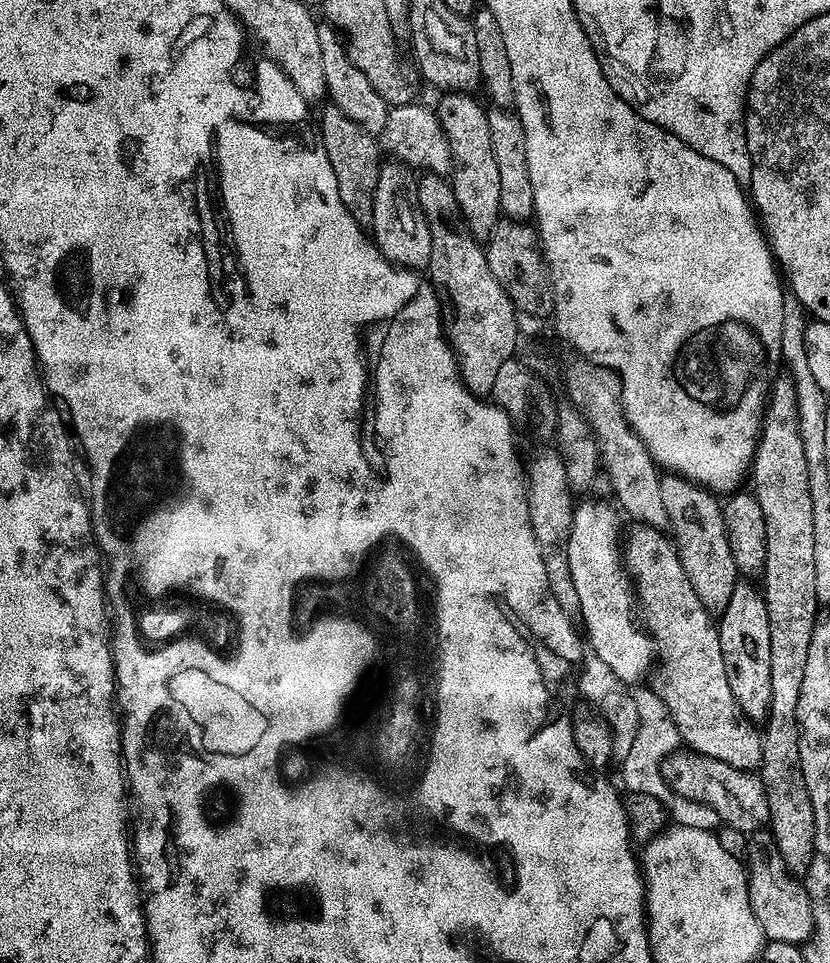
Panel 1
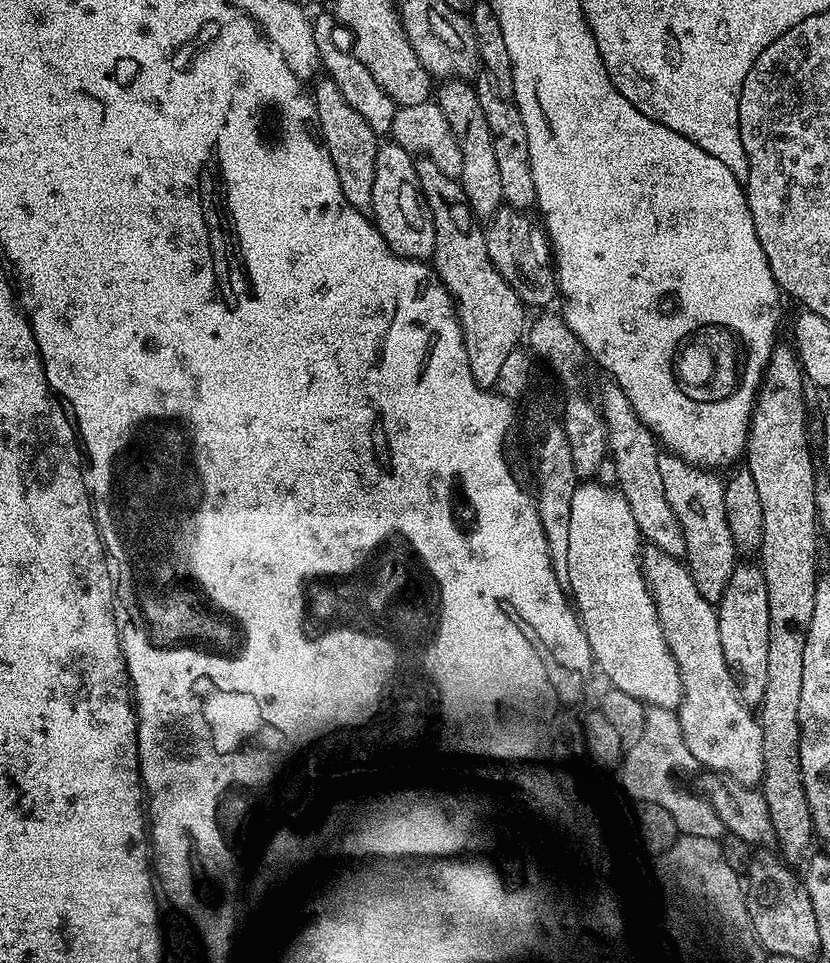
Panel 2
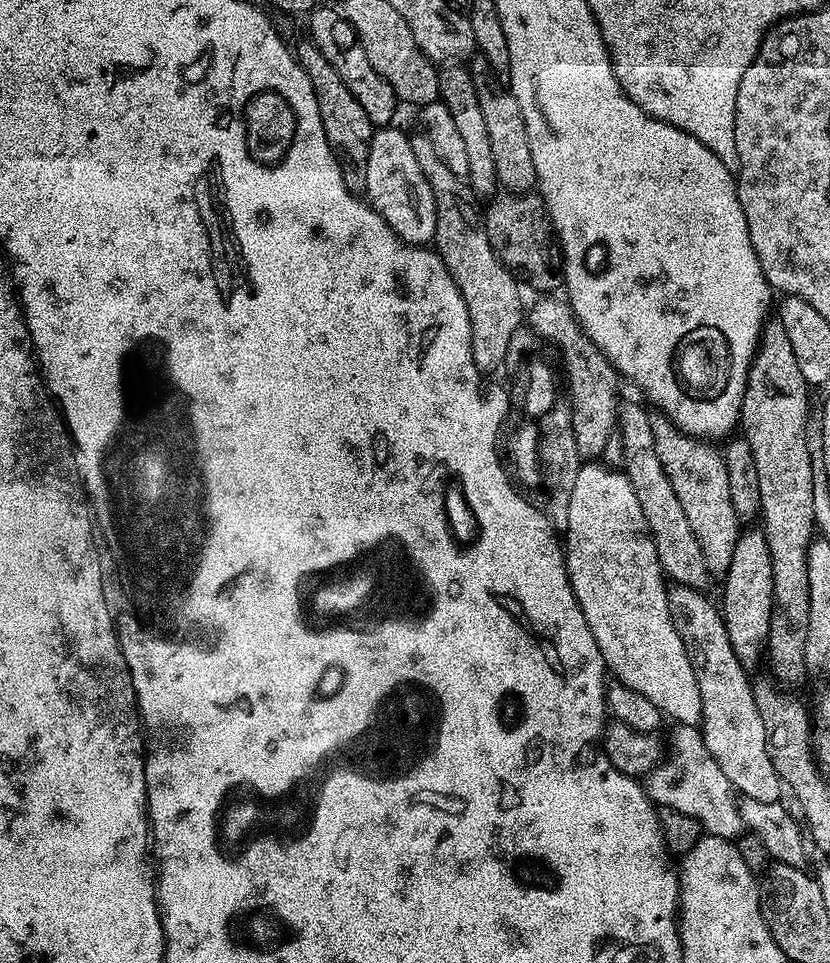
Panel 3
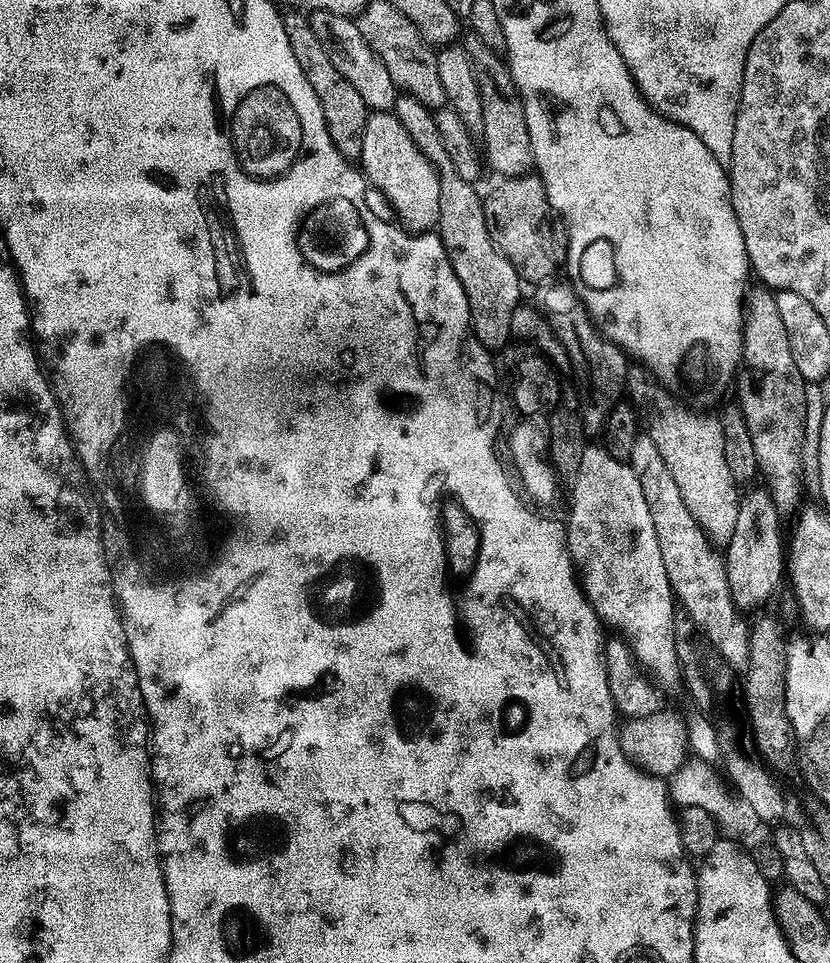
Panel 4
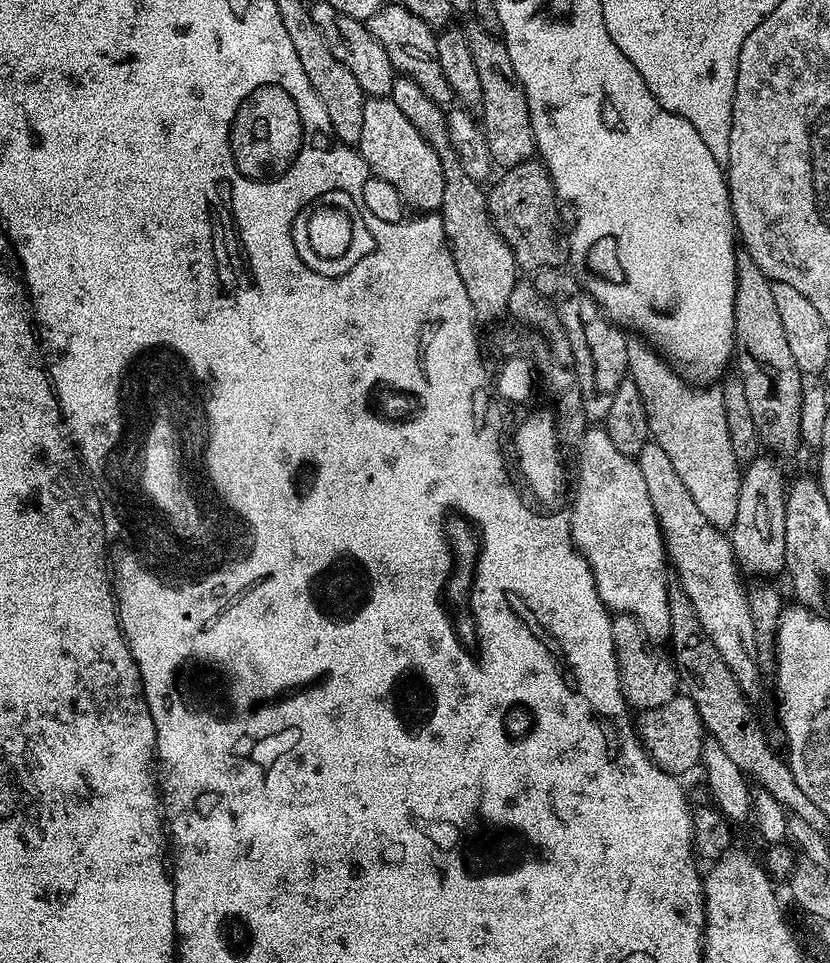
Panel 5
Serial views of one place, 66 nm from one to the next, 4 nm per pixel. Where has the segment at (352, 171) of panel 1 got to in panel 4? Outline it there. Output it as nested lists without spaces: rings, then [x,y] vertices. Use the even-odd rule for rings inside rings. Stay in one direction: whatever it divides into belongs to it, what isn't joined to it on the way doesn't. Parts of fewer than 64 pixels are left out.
[[[291,10],[283,13],[286,26],[286,39],[290,41],[290,50],[294,50],[294,58],[298,58],[298,66],[302,66],[302,74],[306,74],[306,82],[314,86],[314,94],[318,94],[318,102],[322,106],[322,118],[326,118],[326,130],[330,134],[330,142],[338,146],[338,154],[342,154],[347,160],[359,161],[362,154],[362,134],[366,134],[366,126],[370,110],[366,102],[358,95],[358,90],[338,74],[334,62],[322,50],[322,42],[318,34],[314,34],[312,21],[303,12]]]

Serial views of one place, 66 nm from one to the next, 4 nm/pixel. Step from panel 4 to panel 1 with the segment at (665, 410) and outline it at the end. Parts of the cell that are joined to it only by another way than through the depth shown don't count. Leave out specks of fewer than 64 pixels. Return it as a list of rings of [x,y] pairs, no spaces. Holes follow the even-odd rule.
[[[675,474],[663,475],[660,479],[660,487],[662,493],[662,504],[665,512],[666,522],[668,526],[672,526],[672,532],[670,531],[673,543],[676,545],[676,552],[679,554],[679,561],[682,562],[682,568],[686,570],[686,576],[690,578],[691,585],[694,586],[695,593],[698,594],[700,601],[707,611],[714,616],[718,616],[721,612],[724,612],[726,606],[729,605],[730,597],[734,592],[734,586],[739,581],[740,575],[737,567],[734,566],[734,556],[730,551],[729,539],[726,538],[725,530],[725,518],[724,511],[719,499],[708,489],[701,488],[700,485],[693,483],[690,480],[685,479],[682,476],[677,476]]]

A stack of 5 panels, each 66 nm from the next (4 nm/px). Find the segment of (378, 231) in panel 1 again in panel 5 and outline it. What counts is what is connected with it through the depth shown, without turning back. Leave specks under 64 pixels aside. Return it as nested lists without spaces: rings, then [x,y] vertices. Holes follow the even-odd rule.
[[[368,98],[364,101],[362,110],[362,138],[358,151],[368,165],[371,175],[380,180],[385,180],[406,203],[420,214],[432,214],[439,209],[442,202],[444,189],[444,175],[442,162],[422,134],[394,106],[391,98]]]

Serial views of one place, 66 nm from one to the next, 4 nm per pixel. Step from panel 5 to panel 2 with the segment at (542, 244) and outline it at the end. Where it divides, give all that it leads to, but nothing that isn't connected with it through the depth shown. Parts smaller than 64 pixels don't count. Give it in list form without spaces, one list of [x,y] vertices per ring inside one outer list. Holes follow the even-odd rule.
[[[501,206],[484,228],[486,250],[490,254],[490,262],[506,278],[508,285],[518,294],[518,298],[529,309],[544,310],[558,296],[556,287],[556,270],[552,258],[552,245],[544,225],[535,215],[527,211]]]

